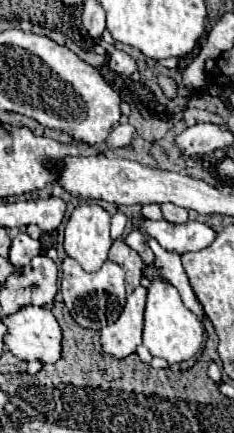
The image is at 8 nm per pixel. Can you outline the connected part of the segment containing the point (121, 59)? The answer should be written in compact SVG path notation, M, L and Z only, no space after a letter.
M112 49L108 67L110 67L110 71L114 71L114 73L120 75L120 77L128 77L128 75L132 75L132 73L136 71L136 61L134 61L130 55Z

